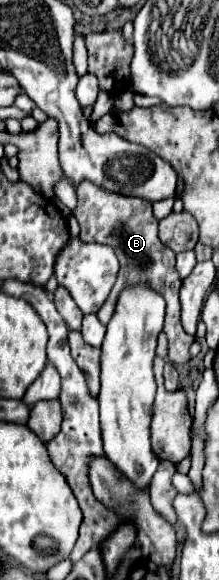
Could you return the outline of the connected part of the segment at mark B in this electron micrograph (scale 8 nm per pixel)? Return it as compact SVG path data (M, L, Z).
M82 180L78 184L78 206L74 210L74 216L80 222L80 238L84 242L98 242L112 246L120 260L120 274L118 280L98 310L98 318L102 324L108 324L114 308L116 298L126 288L126 284L146 284L154 292L158 292L166 300L166 320L164 320L164 334L168 336L168 358L172 364L186 364L190 362L190 344L194 342L194 336L186 334L180 324L180 276L176 272L176 254L166 248L158 238L158 220L152 214L152 202L134 198L134 196L118 196L118 192L104 192L104 188L98 188L96 184L90 184L88 180Z

